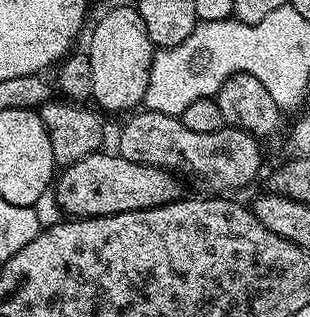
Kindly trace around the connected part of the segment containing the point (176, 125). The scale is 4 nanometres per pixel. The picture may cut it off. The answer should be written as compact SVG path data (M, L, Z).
M136 110L127 117L128 120L120 128L120 148L118 154L124 159L129 159L130 162L144 163L146 166L175 170L177 173L189 172L192 176L197 176L206 187L209 188L209 193L212 194L232 194L235 188L244 188L256 175L260 172L260 144L261 141L257 137L251 136L249 132L243 132L241 128L229 128L227 126L214 130L210 134L198 134L195 130L186 130L186 126L181 122L179 116L171 116L170 114L162 114L155 110Z

